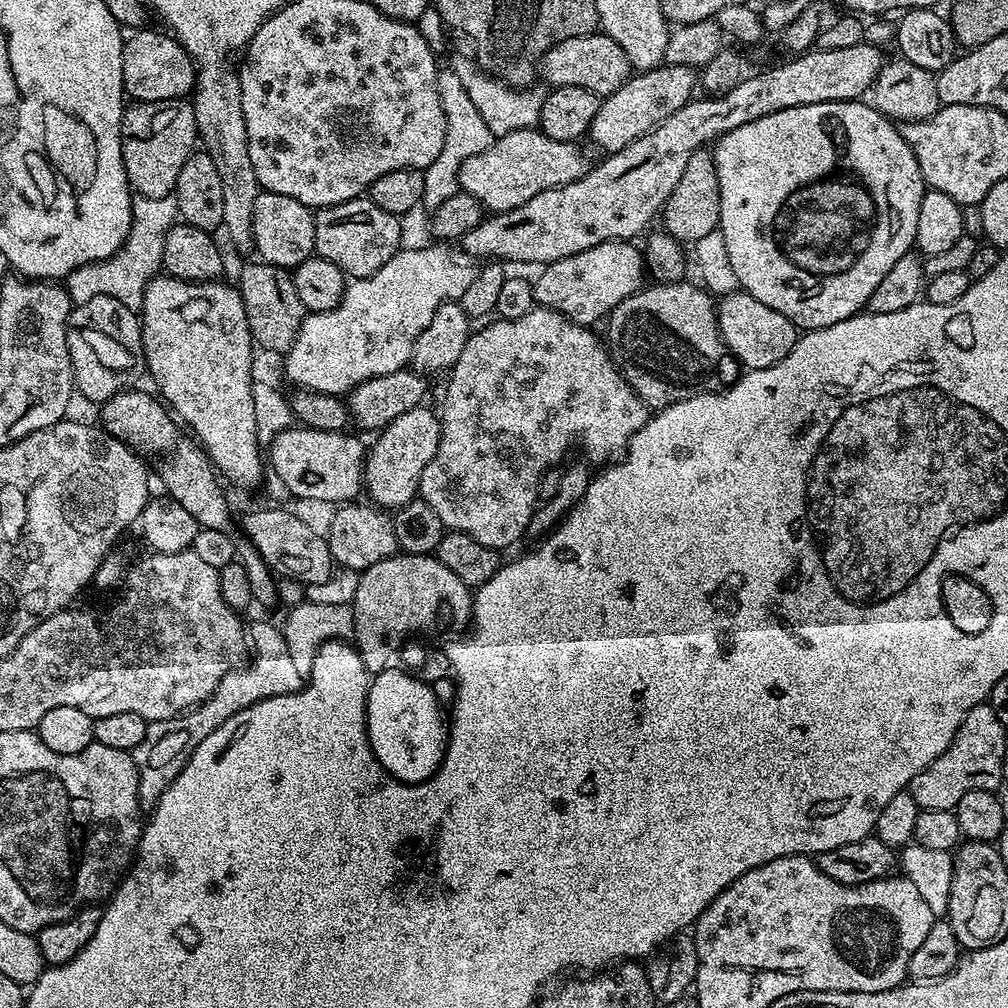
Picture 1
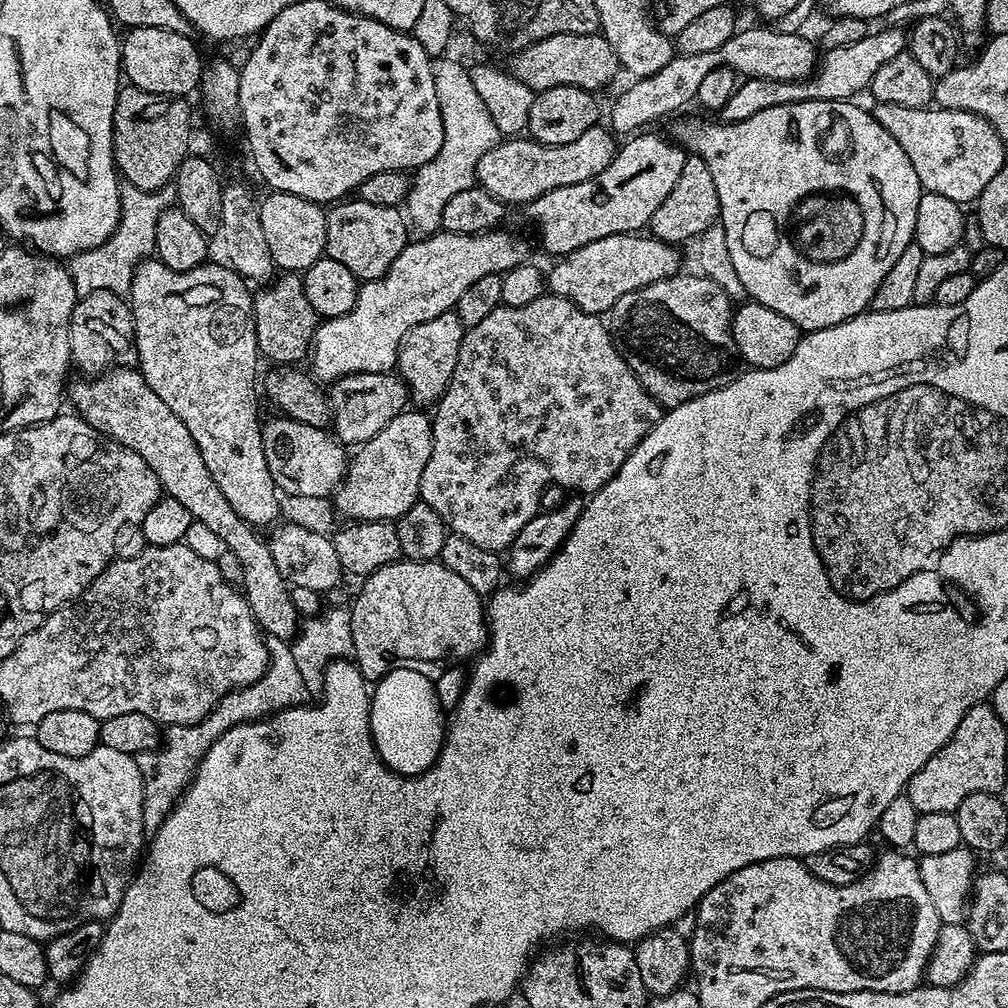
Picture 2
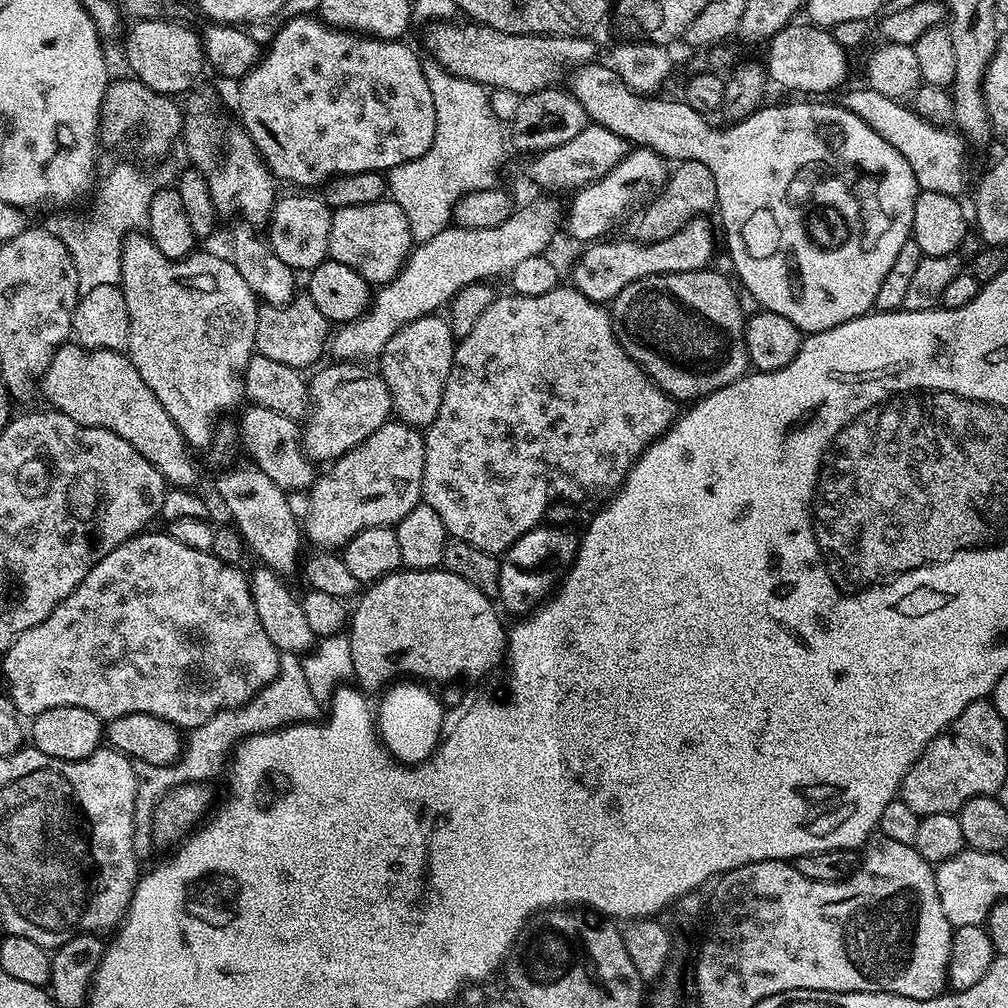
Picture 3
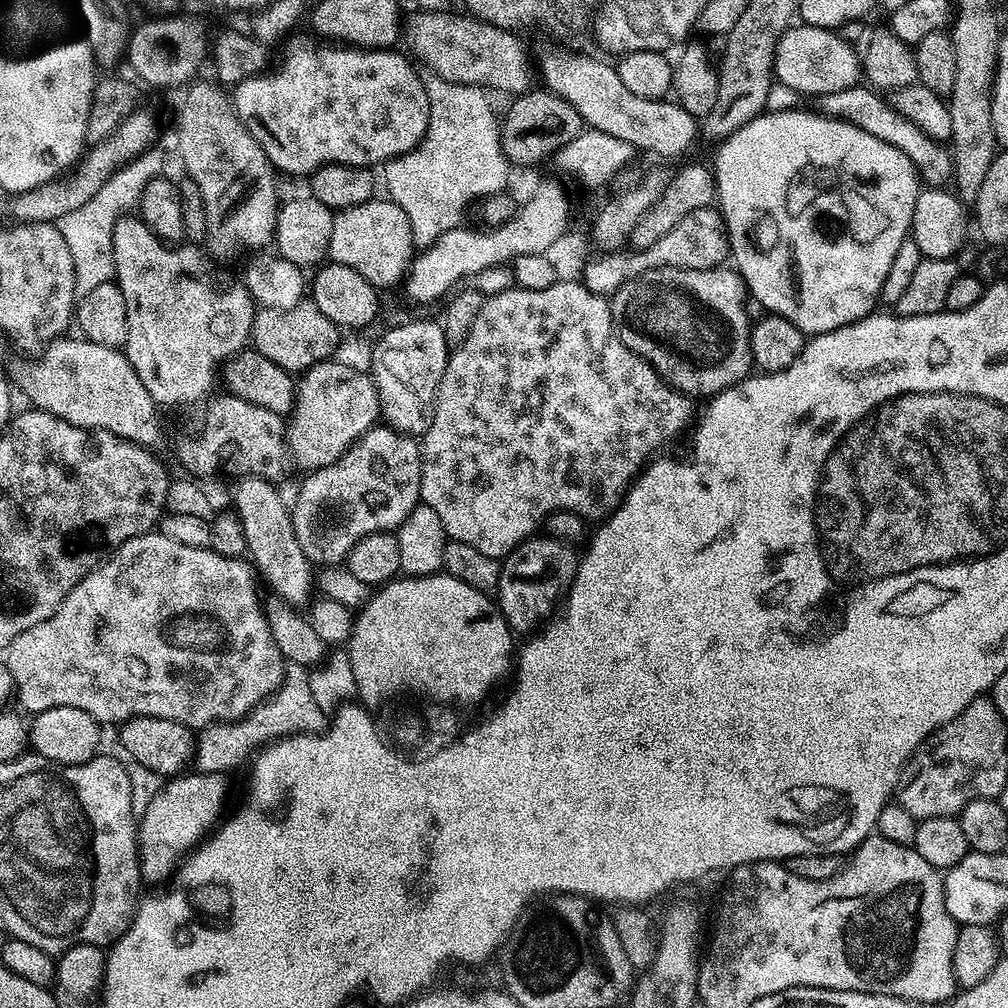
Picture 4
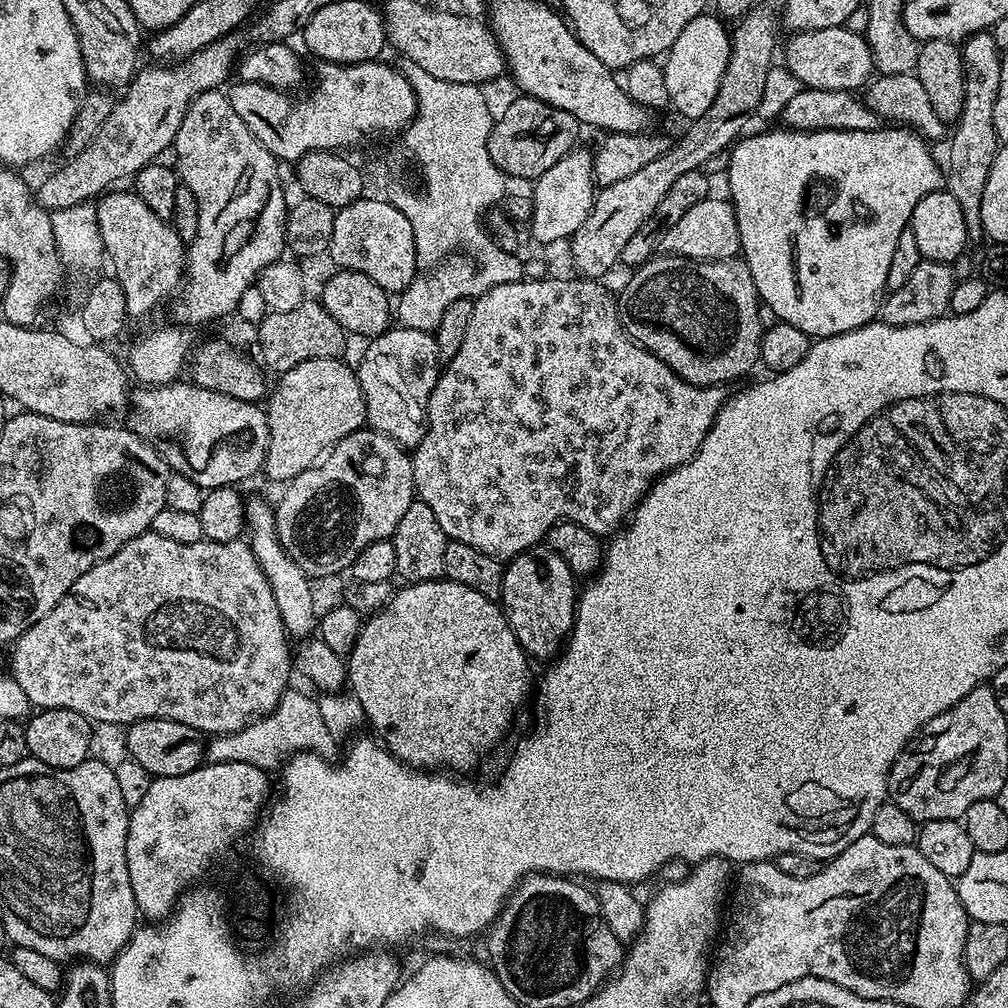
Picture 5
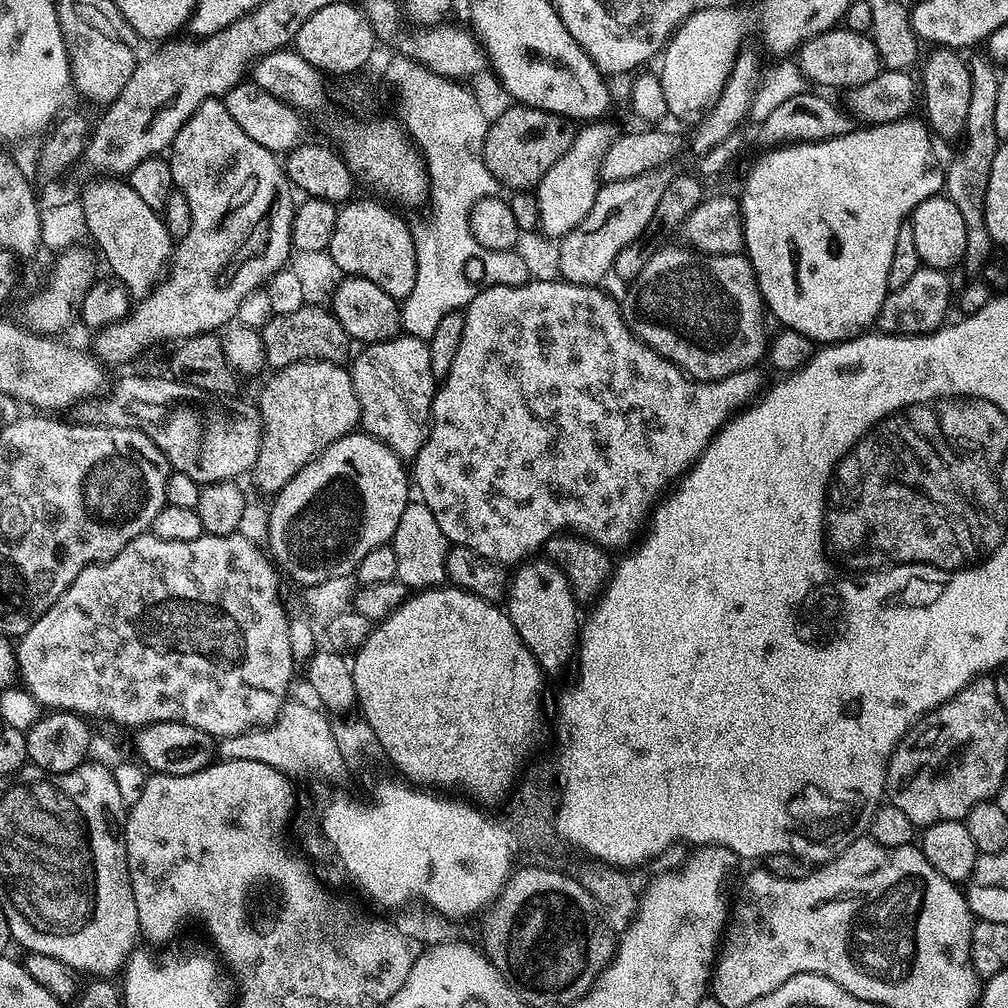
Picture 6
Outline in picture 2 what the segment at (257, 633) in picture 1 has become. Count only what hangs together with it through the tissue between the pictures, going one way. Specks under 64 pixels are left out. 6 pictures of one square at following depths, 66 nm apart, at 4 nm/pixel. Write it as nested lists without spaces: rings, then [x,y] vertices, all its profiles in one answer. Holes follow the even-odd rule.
[[[273,636],[267,637],[266,643],[268,668],[262,674],[262,678],[258,678],[258,682],[245,688],[235,688],[230,694],[223,696],[214,706],[214,710],[210,710],[210,714],[206,714],[206,718],[200,720],[198,727],[192,726],[187,730],[181,730],[176,726],[169,727],[166,732],[167,743],[168,740],[172,743],[169,748],[161,746],[151,752],[140,752],[135,757],[138,770],[142,770],[144,783],[142,822],[145,833],[157,832],[162,826],[165,816],[172,811],[176,801],[188,787],[200,757],[206,754],[206,750],[210,750],[214,742],[218,742],[223,732],[239,724],[248,724],[251,720],[262,720],[265,716],[281,712],[284,708],[294,708],[309,699],[305,681],[291,654],[291,643]]]

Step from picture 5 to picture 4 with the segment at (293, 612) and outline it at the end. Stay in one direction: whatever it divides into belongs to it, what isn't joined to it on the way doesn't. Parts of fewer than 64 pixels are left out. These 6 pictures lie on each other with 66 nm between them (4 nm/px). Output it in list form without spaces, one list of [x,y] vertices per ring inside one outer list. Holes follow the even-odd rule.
[[[258,476],[241,479],[236,488],[234,511],[242,522],[246,534],[247,555],[258,573],[277,592],[283,603],[291,606],[307,605],[313,599],[314,565],[302,554],[302,546],[293,532],[292,513],[289,505],[284,505],[277,485],[271,480],[261,480]]]

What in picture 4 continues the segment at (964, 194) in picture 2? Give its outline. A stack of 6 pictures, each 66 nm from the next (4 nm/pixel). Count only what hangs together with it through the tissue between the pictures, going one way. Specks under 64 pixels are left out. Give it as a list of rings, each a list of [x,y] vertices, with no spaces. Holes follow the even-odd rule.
[[[857,86],[846,90],[834,90],[834,94],[815,97],[814,104],[819,115],[828,116],[831,120],[841,120],[858,130],[866,130],[868,136],[878,138],[882,142],[890,142],[915,166],[920,179],[925,185],[933,188],[944,188],[952,174],[952,158],[949,149],[939,140],[931,140],[910,118],[902,118],[898,110],[893,108],[887,99],[884,100],[879,91],[868,86]]]

